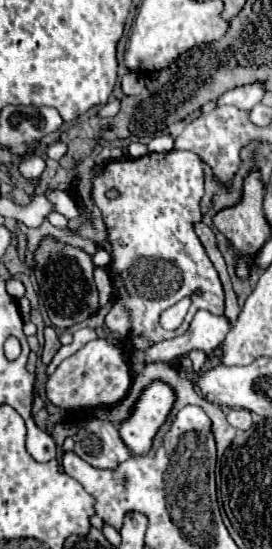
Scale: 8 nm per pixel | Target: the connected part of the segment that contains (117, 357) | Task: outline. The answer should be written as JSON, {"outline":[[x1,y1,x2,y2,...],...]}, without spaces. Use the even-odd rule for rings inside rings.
{"outline":[[96,339,56,367,56,371,48,379,46,395,54,405,62,409,108,407,122,401,130,391,130,385,132,385,132,369,122,345,108,339]]}

